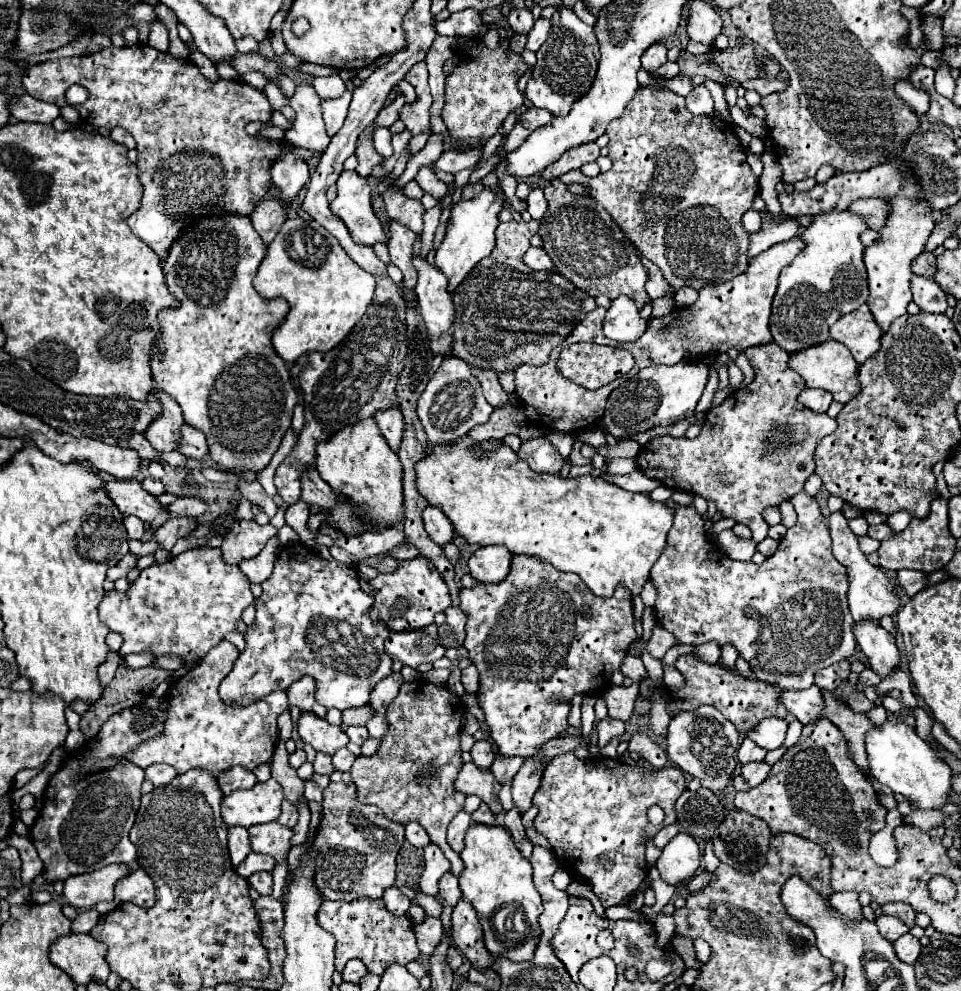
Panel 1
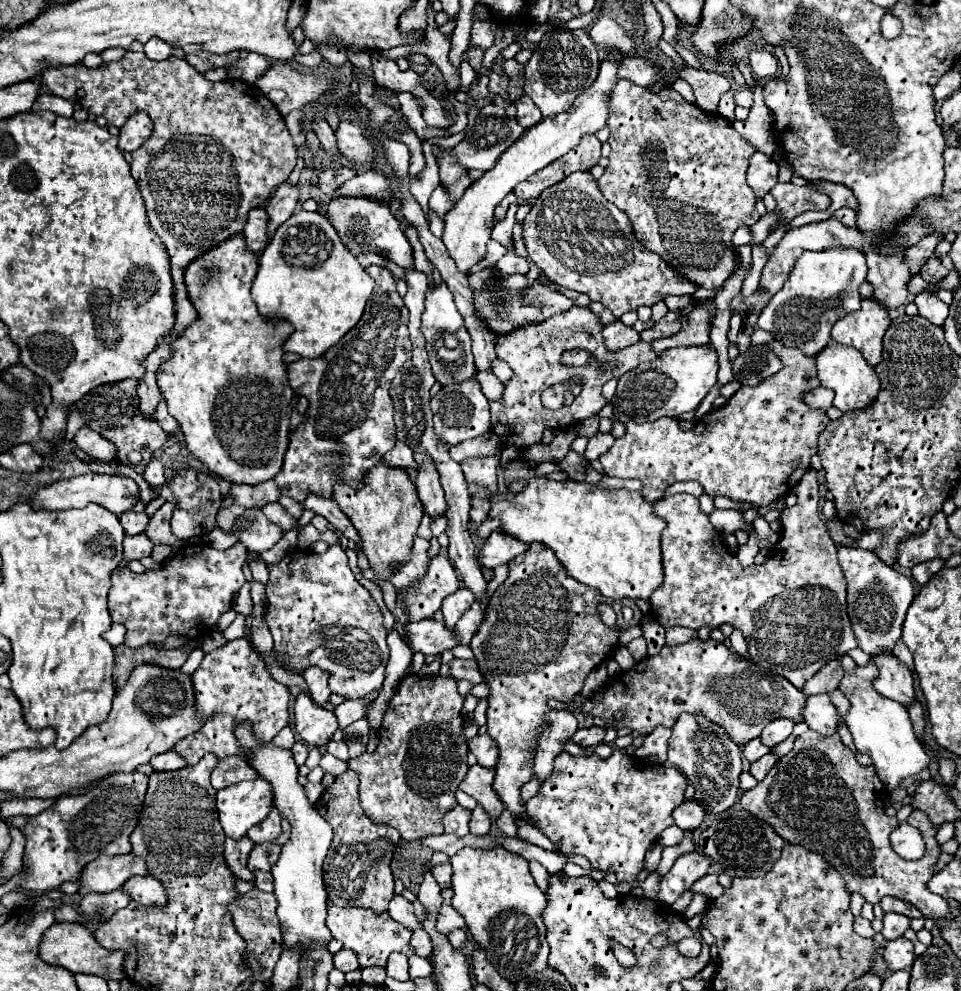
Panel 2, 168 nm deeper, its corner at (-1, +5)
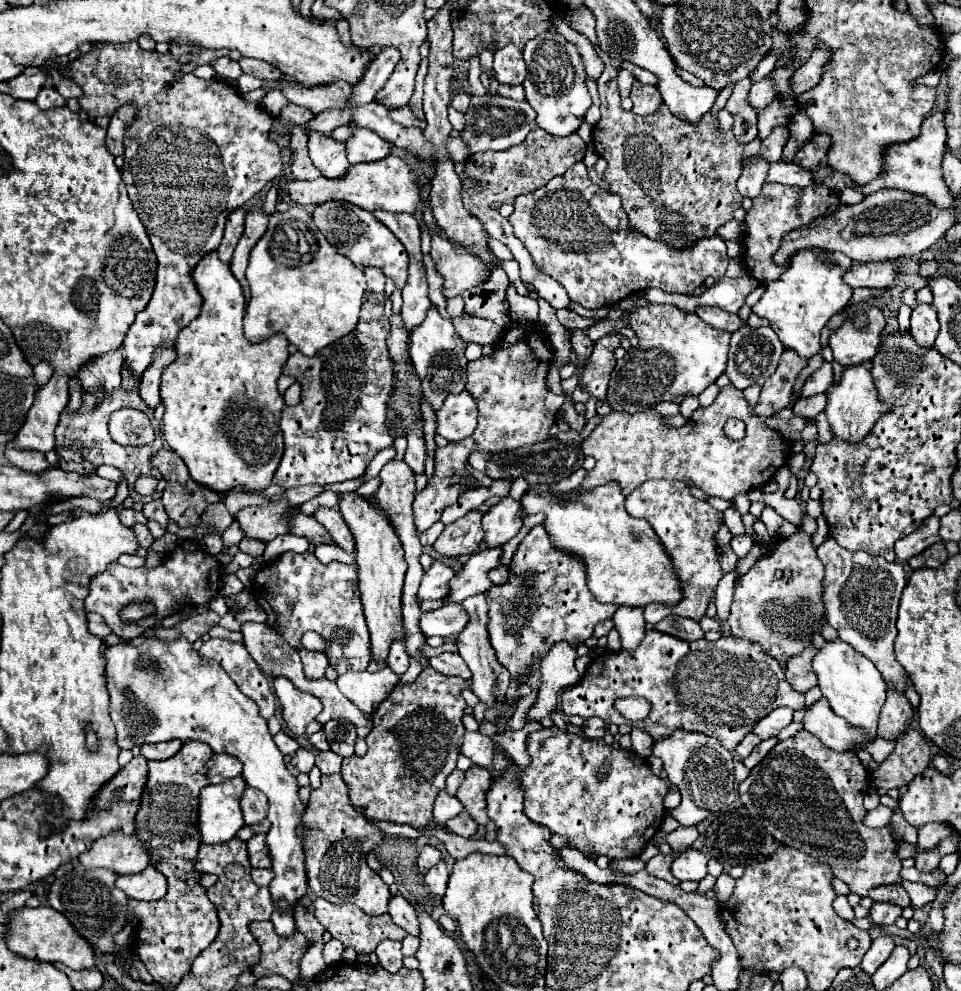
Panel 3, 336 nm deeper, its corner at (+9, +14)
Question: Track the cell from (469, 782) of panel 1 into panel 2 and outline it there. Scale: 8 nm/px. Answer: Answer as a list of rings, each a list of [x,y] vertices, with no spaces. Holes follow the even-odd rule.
[[[472,765],[464,777],[464,781],[460,783],[460,789],[468,795],[472,795],[484,809],[486,813],[496,819],[504,805],[502,801],[498,799],[498,793],[494,791],[492,787],[492,781],[494,781],[494,771],[492,769],[486,769],[482,765]]]

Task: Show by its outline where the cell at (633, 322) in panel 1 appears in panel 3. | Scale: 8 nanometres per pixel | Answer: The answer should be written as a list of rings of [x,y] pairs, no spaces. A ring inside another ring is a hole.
[[[608,334],[604,338],[600,338],[594,344],[594,352],[590,356],[590,362],[586,364],[582,378],[580,378],[580,386],[588,390],[588,394],[596,400],[604,400],[606,398],[606,390],[608,390],[608,380],[610,380],[610,372],[614,370],[616,358],[614,358],[614,350],[618,348],[620,340],[618,334]]]

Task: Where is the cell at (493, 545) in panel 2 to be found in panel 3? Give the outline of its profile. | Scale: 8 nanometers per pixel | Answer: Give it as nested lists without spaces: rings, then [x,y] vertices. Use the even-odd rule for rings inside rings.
[[[502,498],[496,506],[492,506],[484,516],[482,516],[482,526],[484,526],[484,542],[488,548],[496,548],[506,544],[512,536],[518,534],[522,526],[522,518],[518,516],[520,502],[514,498]]]

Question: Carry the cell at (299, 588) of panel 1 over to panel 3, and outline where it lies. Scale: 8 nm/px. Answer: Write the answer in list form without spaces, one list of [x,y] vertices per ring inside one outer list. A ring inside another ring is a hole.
[[[284,552],[278,560],[262,566],[256,574],[252,596],[268,614],[266,624],[284,636],[294,648],[302,632],[312,630],[330,640],[328,658],[338,674],[366,670],[370,664],[370,634],[358,596],[358,568],[342,562],[322,564],[312,552]]]

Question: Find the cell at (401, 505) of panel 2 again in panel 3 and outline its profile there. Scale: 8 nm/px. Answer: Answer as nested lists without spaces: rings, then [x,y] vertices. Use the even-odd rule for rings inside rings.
[[[348,492],[340,494],[340,514],[344,516],[354,540],[356,540],[356,564],[358,564],[358,578],[360,578],[360,594],[366,624],[370,630],[370,646],[372,646],[372,660],[382,662],[388,656],[390,644],[394,640],[404,640],[406,632],[402,628],[402,584],[406,574],[406,560],[402,552],[402,544],[384,516],[384,512],[366,498]]]

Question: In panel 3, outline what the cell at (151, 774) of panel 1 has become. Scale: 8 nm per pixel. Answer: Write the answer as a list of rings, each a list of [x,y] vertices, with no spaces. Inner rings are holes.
[[[166,740],[158,744],[144,744],[142,746],[142,756],[146,760],[166,760],[174,756],[182,746],[182,740]]]

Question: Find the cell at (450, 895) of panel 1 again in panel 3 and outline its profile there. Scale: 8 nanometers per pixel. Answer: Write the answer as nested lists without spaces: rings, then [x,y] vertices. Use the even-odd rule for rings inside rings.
[[[426,844],[426,846],[420,850],[420,856],[418,856],[418,868],[420,868],[420,872],[426,874],[434,864],[438,864],[440,858],[442,858],[440,850],[434,848],[434,846],[430,846],[430,844]]]

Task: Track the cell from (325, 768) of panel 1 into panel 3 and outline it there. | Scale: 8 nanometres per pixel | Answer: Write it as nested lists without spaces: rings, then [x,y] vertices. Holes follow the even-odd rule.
[[[318,752],[316,754],[316,766],[322,774],[336,774],[340,772],[340,764],[342,764],[342,756],[334,754],[334,752]]]

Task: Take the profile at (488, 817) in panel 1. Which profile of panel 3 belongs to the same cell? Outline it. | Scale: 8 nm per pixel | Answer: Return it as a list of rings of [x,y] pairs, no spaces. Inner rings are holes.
[[[462,810],[458,816],[454,816],[454,818],[450,818],[446,822],[446,828],[452,830],[454,834],[458,834],[458,836],[472,838],[476,834],[476,830],[478,830],[478,824],[472,820],[472,816],[466,810]]]

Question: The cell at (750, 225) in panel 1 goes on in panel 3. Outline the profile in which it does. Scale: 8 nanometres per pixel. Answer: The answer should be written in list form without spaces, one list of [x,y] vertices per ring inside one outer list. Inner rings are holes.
[[[584,162],[574,164],[574,168],[568,168],[568,172],[564,172],[562,176],[552,178],[546,186],[530,194],[518,196],[514,200],[514,212],[508,220],[514,226],[514,234],[530,252],[538,270],[542,274],[552,276],[556,282],[560,282],[566,288],[570,300],[590,310],[602,308],[602,306],[616,306],[620,300],[652,286],[664,292],[688,294],[688,292],[694,292],[710,276],[720,280],[728,266],[726,244],[718,236],[698,240],[694,248],[670,248],[668,244],[642,236],[642,232],[630,226],[628,216],[620,206],[620,196],[614,196],[602,190],[600,186],[596,186],[590,180]]]

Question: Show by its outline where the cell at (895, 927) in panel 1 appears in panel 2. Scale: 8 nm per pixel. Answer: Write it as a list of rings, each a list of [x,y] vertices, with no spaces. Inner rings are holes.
[[[886,913],[884,915],[884,929],[882,929],[882,935],[886,941],[890,939],[898,939],[904,935],[904,931],[910,927],[910,919],[904,917],[904,915],[898,915],[898,913]]]

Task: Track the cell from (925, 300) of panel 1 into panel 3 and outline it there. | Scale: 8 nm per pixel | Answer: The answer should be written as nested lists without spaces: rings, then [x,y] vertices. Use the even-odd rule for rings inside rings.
[[[918,304],[912,310],[912,328],[910,334],[918,340],[920,348],[932,348],[938,336],[938,316],[932,304]]]

